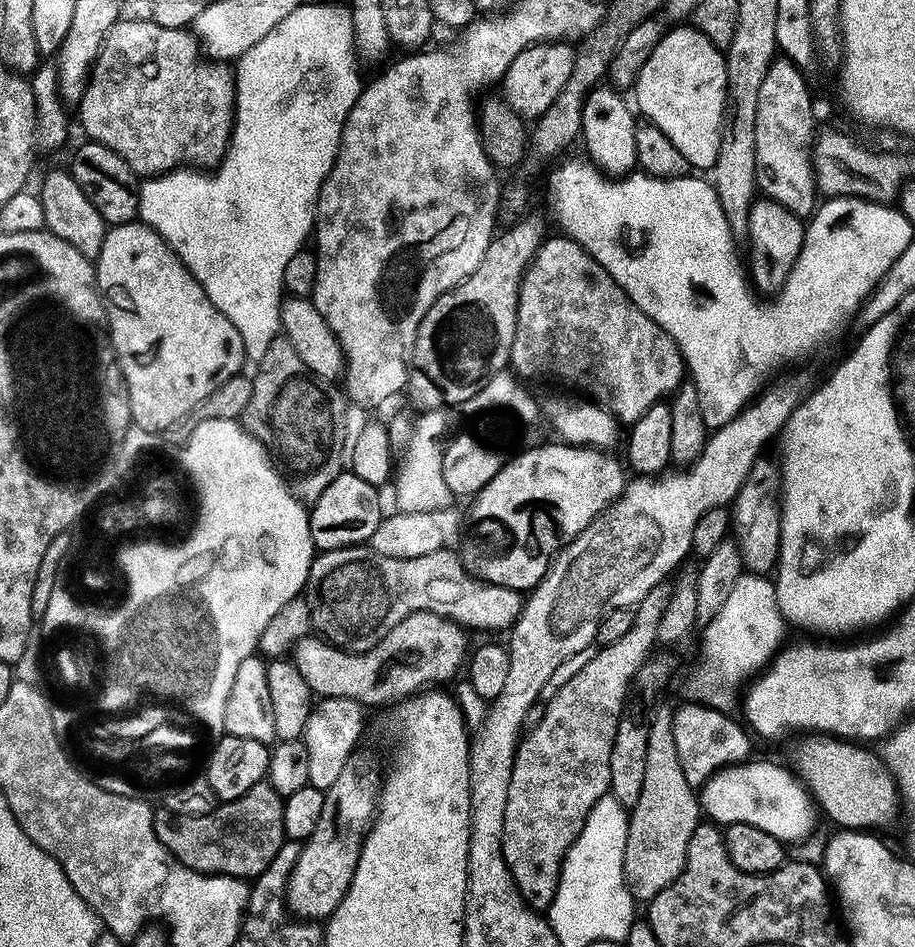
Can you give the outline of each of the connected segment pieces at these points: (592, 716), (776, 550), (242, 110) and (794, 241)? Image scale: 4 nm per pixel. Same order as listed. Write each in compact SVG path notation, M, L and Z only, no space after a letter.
M639 604L632 617L632 628L613 644L603 645L597 656L587 657L589 660L549 698L536 729L529 736L527 733L517 747L508 783L502 854L517 890L533 909L544 910L551 905L560 885L560 866L569 846L588 821L591 808L609 791L610 750L618 722L626 712L624 703L628 692L630 696L638 670L653 655L652 647L657 644L656 612L652 612L648 604Z
M766 456L752 464L744 484L730 505L730 532L738 546L744 572L768 576L780 559L780 495L782 481L779 467Z
M305 2L298 10L294 10L294 14L286 14L286 18L282 18L282 22L278 22L278 26L274 26L274 30L270 30L270 34L266 34L266 38L262 38L262 42L258 42L254 47L247 52L246 55L241 56L234 68L234 75L236 78L236 118L232 125L232 139L228 142L228 150L224 154L224 159L215 165L214 170L197 170L192 166L181 166L173 171L165 172L159 176L153 176L145 179L140 186L140 210L138 213L139 219L147 224L149 228L164 239L165 244L172 249L175 255L179 256L184 263L184 267L196 277L196 280L203 286L204 292L207 293L209 300L212 301L216 311L221 316L226 317L231 324L236 327L238 334L242 334L242 342L244 343L244 354L249 361L259 362L266 354L266 350L270 346L272 340L277 339L278 333L281 331L280 327L280 306L282 303L282 295L285 291L284 286L284 271L286 270L286 262L290 262L290 258L294 258L294 254L301 251L305 247L304 232L311 233L314 228L314 221L318 216L318 201L320 198L320 188L324 184L324 179L330 174L330 170L336 165L336 156L340 153L340 131L344 128L346 118L350 114L350 110L354 106L354 102L360 96L362 91L362 79L360 80L360 72L356 69L358 65L358 57L356 55L355 47L352 43L352 17L347 11L339 12L332 4L312 4L312 2Z
M767 198L753 199L748 210L746 229L746 237L748 236L753 248L747 263L750 265L750 280L757 293L776 294L783 288L804 244L805 227L805 221L797 213L790 211L789 208L783 208L778 202Z

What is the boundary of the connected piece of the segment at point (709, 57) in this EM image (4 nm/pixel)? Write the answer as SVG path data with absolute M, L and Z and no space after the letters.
M676 26L673 30L665 31L663 38L660 39L660 44L656 47L656 52L648 59L646 66L642 66L642 74L636 79L634 95L636 95L635 107L645 112L647 119L658 126L658 130L662 130L662 134L666 134L666 138L670 138L670 142L674 142L674 146L678 146L678 150L682 150L682 155L686 158L686 162L693 168L704 168L710 170L714 166L714 162L718 158L718 146L720 145L720 137L722 129L726 124L726 105L728 102L728 65L726 56L721 49L710 43L703 34L697 32L691 26Z

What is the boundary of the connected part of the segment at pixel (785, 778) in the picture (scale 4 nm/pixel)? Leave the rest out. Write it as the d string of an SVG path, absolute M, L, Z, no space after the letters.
M750 760L715 772L704 781L698 792L703 815L720 826L758 826L758 830L766 830L766 834L781 842L800 837L806 828L808 814L814 809L807 787L791 771L788 773L768 760Z

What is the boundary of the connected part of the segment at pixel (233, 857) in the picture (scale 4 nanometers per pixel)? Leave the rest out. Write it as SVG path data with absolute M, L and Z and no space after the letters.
M261 782L253 786L249 792L242 794L237 800L226 800L217 803L212 812L204 816L180 816L172 812L160 810L155 813L154 823L158 838L164 844L168 855L174 857L180 864L186 865L195 872L204 872L207 876L239 876L241 878L259 878L270 866L274 854L285 844L284 800L272 789L272 785Z

